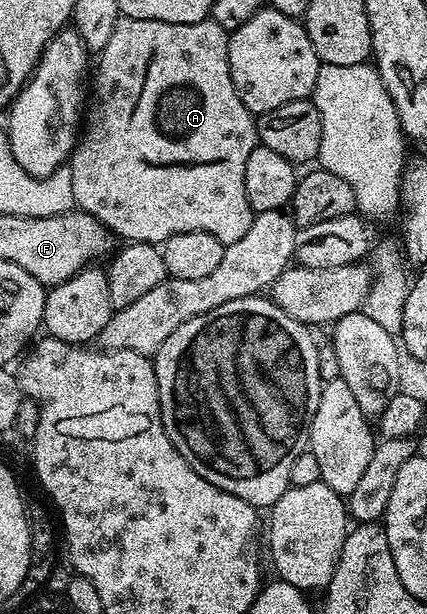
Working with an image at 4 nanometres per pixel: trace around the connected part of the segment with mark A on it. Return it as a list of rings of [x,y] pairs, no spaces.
[[[122,16],[116,22],[116,30],[112,30],[112,38],[108,38],[108,46],[104,46],[104,50],[97,53],[98,69],[92,72],[92,92],[94,88],[94,97],[89,97],[88,107],[84,112],[84,131],[81,133],[80,139],[74,145],[74,151],[70,153],[68,167],[72,174],[72,194],[74,195],[75,205],[81,211],[87,212],[92,218],[96,218],[101,224],[105,224],[115,237],[123,236],[121,239],[126,242],[136,244],[153,244],[161,246],[165,240],[172,238],[176,234],[188,234],[189,232],[210,232],[224,246],[232,242],[240,242],[240,238],[244,238],[244,234],[248,234],[248,226],[252,226],[255,218],[255,212],[250,208],[248,202],[248,194],[244,194],[244,166],[248,166],[248,154],[252,154],[252,150],[259,147],[258,142],[258,125],[256,123],[255,113],[249,112],[244,106],[244,102],[240,102],[240,94],[236,94],[236,86],[230,77],[230,67],[228,66],[228,46],[226,45],[228,33],[220,26],[216,26],[216,22],[209,18],[200,22],[192,22],[191,24],[177,24],[176,22],[160,22],[159,20],[145,20],[144,18],[132,18],[131,16]]]

